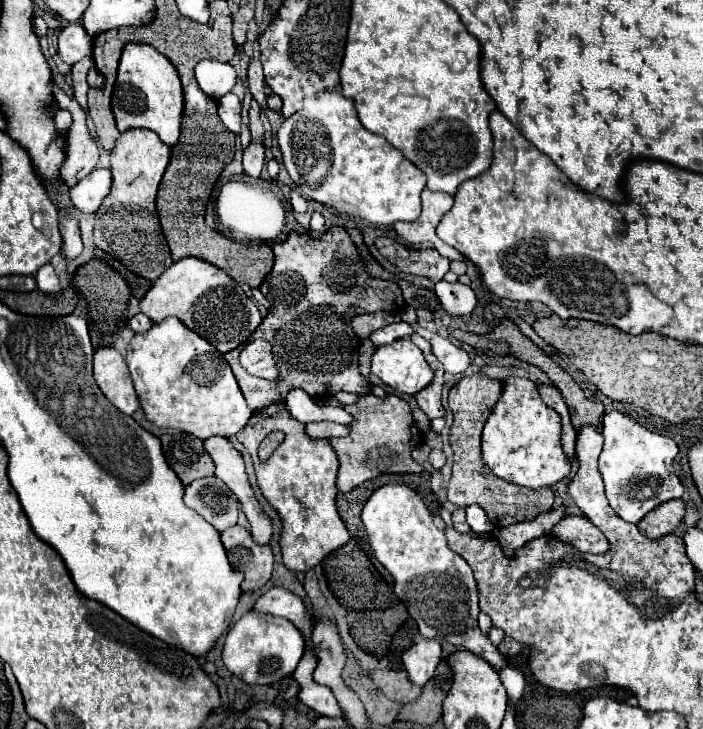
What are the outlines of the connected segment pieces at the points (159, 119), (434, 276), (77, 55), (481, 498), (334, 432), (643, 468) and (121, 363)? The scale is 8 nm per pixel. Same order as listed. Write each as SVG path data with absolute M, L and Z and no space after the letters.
M127 43L119 59L117 81L111 93L111 109L119 131L145 127L155 131L165 145L173 147L179 139L179 129L181 129L183 91L179 75L171 65L171 61L151 45Z
M379 237L375 245L379 253L399 271L417 277L429 277L431 283L441 281L449 271L449 259L439 255L437 249L413 249L389 237Z
M69 25L59 33L59 47L57 53L63 63L75 65L83 57L91 55L91 37L83 31L81 25Z
M473 375L473 377L463 377L451 391L449 391L449 407L453 411L453 425L449 431L449 443L453 449L453 473L451 481L447 487L449 501L459 505L459 507L469 507L469 505L479 505L485 509L489 521L495 527L507 527L523 521L533 521L539 513L551 511L555 493L553 489L539 489L531 491L513 483L507 483L487 469L487 465L481 459L481 429L493 411L495 401L499 399L503 391L501 381L483 377L483 375Z
M327 421L307 423L305 429L307 429L307 435L309 435L311 439L331 439L331 437L343 437L343 435L349 433L349 427L347 427L347 425L327 423Z
M619 411L605 413L601 433L605 443L599 457L599 473L605 483L609 505L621 519L639 523L657 505L683 497L685 489L673 471L673 459L677 457L679 449L671 437L651 433Z
M111 347L95 351L93 373L103 395L125 415L133 415L139 407L137 393L125 359Z

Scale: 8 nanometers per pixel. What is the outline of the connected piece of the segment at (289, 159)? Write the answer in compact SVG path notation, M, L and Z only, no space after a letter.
M321 91L309 95L303 103L303 109L281 125L277 141L285 171L289 173L293 185L297 185L307 199L317 201L337 213L369 221L371 225L395 225L397 221L415 221L419 217L419 195L425 187L423 171L419 171L409 159L395 151L395 147L391 147L387 139L367 131L359 123L351 99L345 99L339 91Z

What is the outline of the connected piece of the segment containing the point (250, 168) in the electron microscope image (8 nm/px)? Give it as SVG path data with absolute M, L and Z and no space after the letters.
M251 141L251 145L243 153L243 171L249 177L259 177L263 169L263 143Z

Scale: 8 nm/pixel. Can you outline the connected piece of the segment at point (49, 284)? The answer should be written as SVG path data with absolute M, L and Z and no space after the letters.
M45 263L45 265L37 271L35 279L37 279L37 287L39 287L41 291L45 291L45 293L59 293L59 279L57 279L51 263Z

